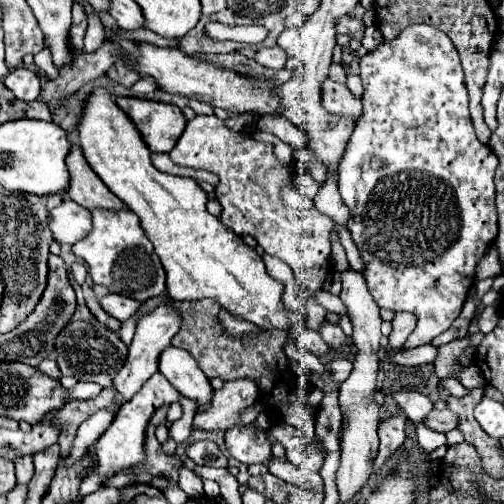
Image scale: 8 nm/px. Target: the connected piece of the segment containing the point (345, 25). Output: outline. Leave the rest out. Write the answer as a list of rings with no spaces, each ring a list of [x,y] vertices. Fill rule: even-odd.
[[[343,16],[343,18],[339,18],[339,22],[337,22],[337,32],[339,32],[339,34],[353,34],[353,32],[361,32],[361,30],[365,30],[365,24],[363,24],[363,20],[359,20],[359,18]]]

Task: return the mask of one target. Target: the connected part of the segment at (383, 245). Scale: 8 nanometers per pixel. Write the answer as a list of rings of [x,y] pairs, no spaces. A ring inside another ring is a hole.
[[[409,26],[405,28],[395,40],[391,42],[383,42],[377,50],[367,52],[361,58],[361,80],[363,80],[363,116],[359,116],[359,120],[355,122],[355,130],[351,134],[351,140],[347,144],[347,150],[343,154],[343,160],[339,162],[339,192],[343,202],[347,204],[351,218],[349,218],[349,232],[353,236],[353,242],[357,244],[361,258],[365,262],[365,280],[369,286],[371,296],[375,298],[375,302],[379,304],[379,308],[387,308],[387,310],[405,310],[405,312],[413,312],[417,316],[417,326],[415,330],[409,334],[407,342],[403,344],[403,348],[417,348],[421,344],[429,344],[435,336],[439,336],[441,332],[445,332],[453,320],[459,316],[469,290],[475,284],[475,268],[477,262],[485,256],[485,252],[489,250],[489,246],[495,242],[497,238],[497,208],[495,208],[495,168],[499,164],[495,152],[491,152],[491,148],[487,144],[481,144],[473,132],[473,124],[471,124],[471,116],[469,116],[469,108],[467,108],[467,90],[463,84],[463,70],[461,70],[461,62],[457,56],[457,50],[453,46],[453,42],[449,40],[447,34],[443,34],[441,30],[433,28],[433,26]]]

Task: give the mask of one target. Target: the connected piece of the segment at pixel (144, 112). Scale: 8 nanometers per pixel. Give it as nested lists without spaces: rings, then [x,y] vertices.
[[[119,96],[115,102],[135,122],[151,152],[171,152],[187,126],[185,114],[175,104],[139,100],[131,96]]]

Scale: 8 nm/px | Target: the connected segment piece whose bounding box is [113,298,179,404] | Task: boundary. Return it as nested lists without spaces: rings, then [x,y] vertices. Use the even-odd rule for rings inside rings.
[[[167,298],[163,300],[163,304],[159,304],[153,312],[149,312],[147,316],[143,316],[139,322],[137,322],[137,328],[135,328],[135,336],[133,336],[133,342],[129,346],[129,356],[127,356],[127,362],[125,366],[117,372],[115,380],[113,380],[113,386],[115,390],[119,392],[117,400],[123,404],[127,400],[131,400],[143,386],[143,382],[157,372],[157,358],[159,354],[171,344],[171,338],[175,336],[175,332],[179,330],[179,312],[175,312],[175,308],[171,308],[171,304],[167,304]]]

